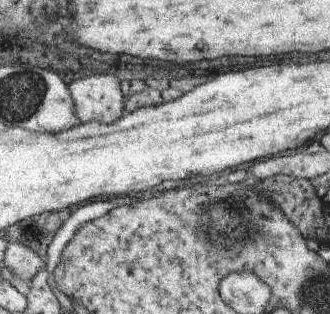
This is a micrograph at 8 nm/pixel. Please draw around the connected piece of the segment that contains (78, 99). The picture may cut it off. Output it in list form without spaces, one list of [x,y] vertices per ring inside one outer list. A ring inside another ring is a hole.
[[[93,75],[69,86],[82,123],[97,120],[112,124],[127,113],[127,99],[115,75]]]

